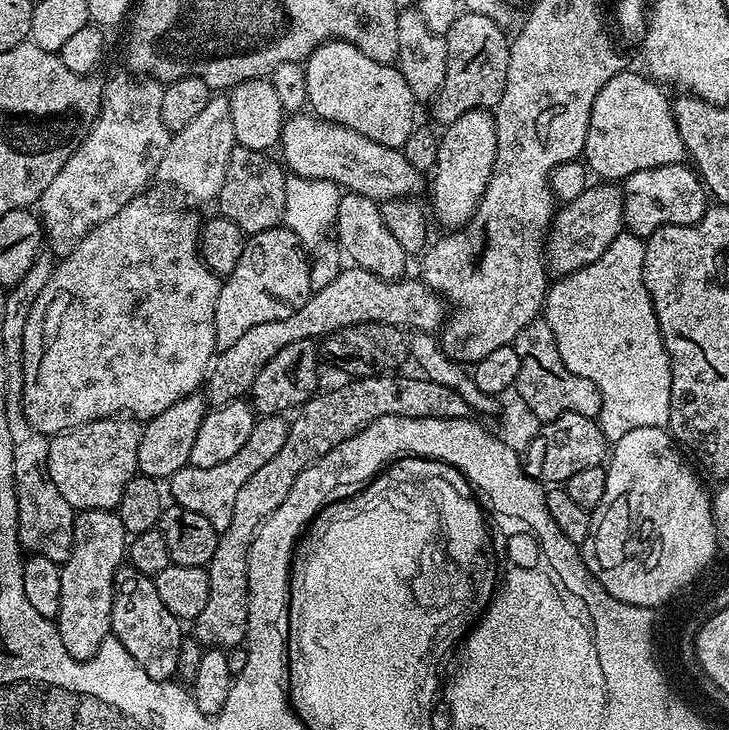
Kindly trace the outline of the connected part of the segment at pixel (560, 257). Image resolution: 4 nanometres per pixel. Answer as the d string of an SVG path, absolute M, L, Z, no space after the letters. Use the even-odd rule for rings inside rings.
M596 182L596 185L593 183L578 197L565 203L552 217L552 226L546 237L546 263L549 269L557 277L569 276L572 272L576 272L582 266L599 258L606 250L606 246L610 246L610 242L614 242L614 238L620 235L624 227L624 197L621 189L612 182Z

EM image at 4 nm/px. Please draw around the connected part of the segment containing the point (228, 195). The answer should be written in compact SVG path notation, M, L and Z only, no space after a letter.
M237 146L230 154L230 162L226 166L226 178L222 182L222 190L218 197L219 215L225 216L230 222L234 222L246 234L270 230L281 227L284 211L286 210L286 182L288 176L279 159L271 160L273 157L267 152L250 150Z

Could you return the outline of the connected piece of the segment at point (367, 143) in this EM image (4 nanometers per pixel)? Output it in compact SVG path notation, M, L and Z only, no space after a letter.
M315 114L289 115L284 121L278 148L284 151L283 163L293 176L332 180L341 189L357 192L367 200L377 202L421 195L420 187L425 177L407 161L401 149L382 146L346 126L321 120Z

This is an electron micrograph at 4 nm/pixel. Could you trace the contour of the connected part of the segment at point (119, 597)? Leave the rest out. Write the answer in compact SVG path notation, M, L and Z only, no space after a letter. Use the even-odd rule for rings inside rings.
M122 566L116 572L116 597L112 600L111 635L150 674L155 680L172 680L176 676L176 667L180 657L182 639L181 621L170 610L166 610L162 598L158 598L156 581L151 576L144 576L138 569Z

